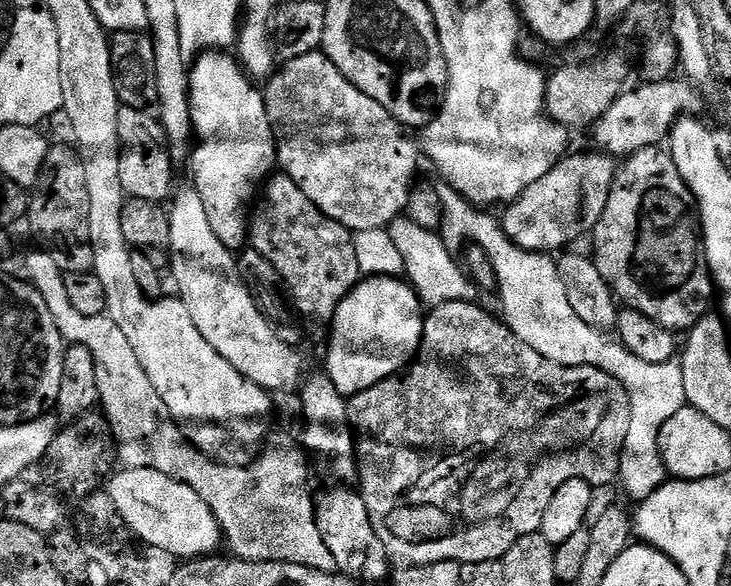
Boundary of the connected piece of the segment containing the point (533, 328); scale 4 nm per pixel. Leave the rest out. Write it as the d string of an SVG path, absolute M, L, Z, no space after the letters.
M520 249L519 253L502 254L495 266L496 288L500 292L499 315L519 340L538 350L542 358L564 368L602 370L613 376L626 393L628 433L620 456L618 452L618 480L624 483L624 492L633 502L650 498L654 490L666 483L660 457L660 431L687 403L681 365L675 359L657 364L642 362L642 358L634 358L611 335L582 322L565 296L556 270L557 261L549 253Z

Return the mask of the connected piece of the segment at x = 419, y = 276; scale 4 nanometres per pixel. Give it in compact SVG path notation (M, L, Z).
M406 218L393 220L386 229L386 235L388 235L386 236L387 243L395 246L398 255L402 257L403 275L406 277L407 283L412 285L421 305L435 306L469 299L469 277L466 275L465 269L458 263L457 257L448 252L439 235L422 230Z

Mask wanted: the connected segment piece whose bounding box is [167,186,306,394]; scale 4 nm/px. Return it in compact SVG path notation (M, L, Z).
M188 186L175 193L171 197L170 205L167 209L168 222L170 226L168 248L170 249L170 273L176 279L176 288L178 291L178 299L184 303L186 310L190 312L190 318L194 318L194 326L198 326L198 334L202 334L202 338L206 338L206 342L210 342L210 346L214 346L214 350L218 350L218 354L222 354L222 358L226 358L226 362L230 362L230 366L234 366L234 370L238 370L238 374L242 374L250 382L254 382L254 386L264 389L269 394L278 392L296 392L297 389L305 383L304 376L304 360L296 353L297 349L293 345L282 342L276 337L276 328L264 315L258 310L258 306L254 302L254 298L250 294L250 290L245 286L243 278L240 277L240 266L237 257L226 246L222 246L222 242L218 242L218 234L214 234L214 230L210 230L210 222L206 218L206 206L202 206L202 198L196 192L195 187Z

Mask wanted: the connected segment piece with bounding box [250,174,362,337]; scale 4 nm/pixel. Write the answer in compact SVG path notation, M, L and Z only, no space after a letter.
M276 174L263 185L251 209L250 244L278 270L299 319L304 319L303 331L323 337L342 298L362 279L353 233L322 214L288 176Z

